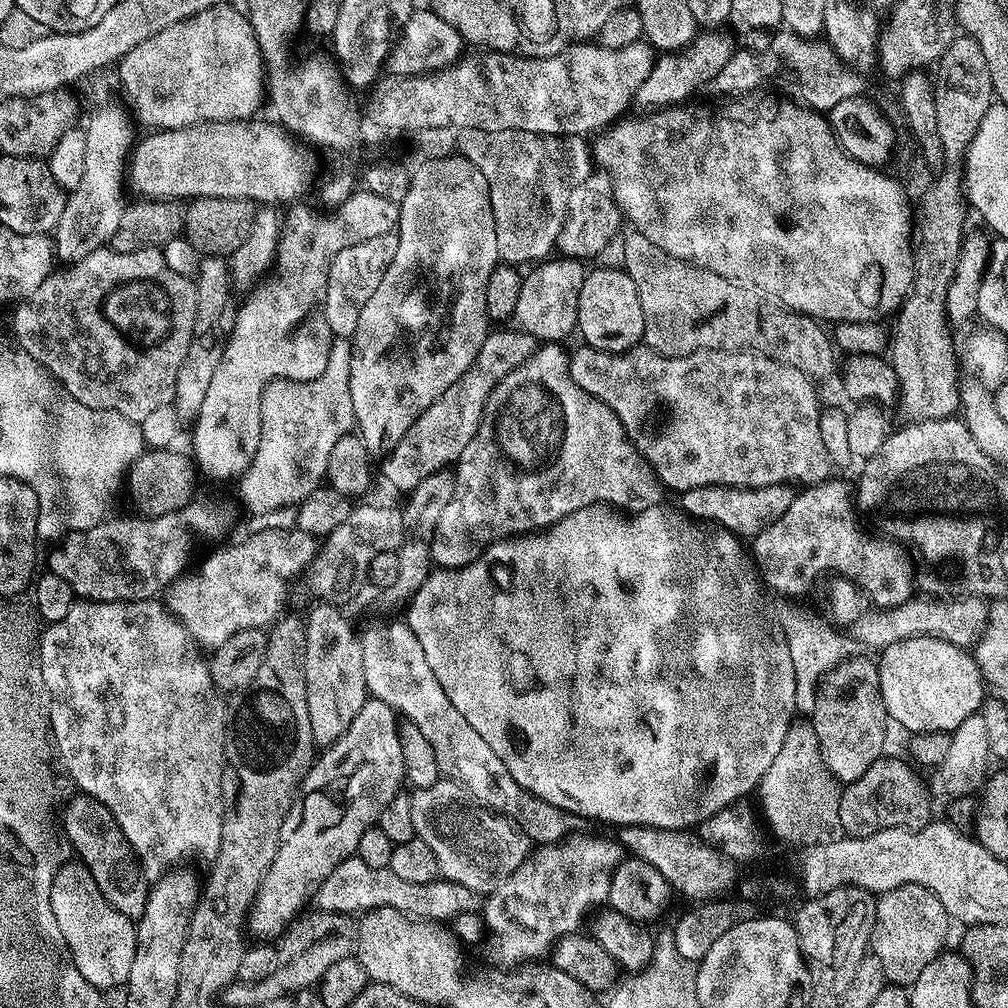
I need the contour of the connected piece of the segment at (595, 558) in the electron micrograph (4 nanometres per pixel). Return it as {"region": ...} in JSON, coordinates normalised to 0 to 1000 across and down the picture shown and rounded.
{"region":[[[586,500],[577,506],[569,506],[562,514],[558,514],[553,520],[547,520],[544,524],[538,524],[531,528],[526,528],[518,532],[506,532],[503,536],[493,536],[490,540],[485,540],[477,548],[476,553],[467,556],[462,562],[457,563],[433,563],[425,568],[423,577],[415,581],[415,585],[404,596],[405,612],[403,618],[405,624],[415,633],[416,640],[419,641],[419,649],[423,649],[423,657],[427,660],[427,665],[431,665],[431,673],[442,685],[442,692],[450,696],[450,704],[470,720],[471,726],[486,739],[486,744],[498,752],[502,764],[526,788],[538,792],[538,796],[546,796],[546,800],[554,800],[558,804],[567,806],[570,810],[578,810],[580,814],[596,813],[599,817],[611,817],[610,819],[634,819],[636,821],[660,821],[661,823],[687,823],[704,813],[704,811],[717,806],[729,799],[730,794],[737,792],[741,786],[749,787],[754,780],[754,774],[764,764],[764,756],[772,749],[772,744],[776,744],[776,736],[780,736],[780,728],[788,716],[791,709],[790,697],[788,696],[788,662],[784,655],[784,645],[780,639],[780,633],[771,622],[771,612],[764,606],[764,599],[758,596],[759,580],[744,555],[743,549],[736,541],[735,533],[729,532],[726,528],[721,528],[718,524],[713,524],[710,520],[697,520],[693,516],[675,507],[674,503],[652,502],[642,504],[630,510],[620,510],[602,500]]]}

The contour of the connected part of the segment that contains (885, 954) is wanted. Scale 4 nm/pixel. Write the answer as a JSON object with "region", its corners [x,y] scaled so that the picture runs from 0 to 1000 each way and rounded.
{"region":[[[900,877],[872,886],[867,897],[863,944],[875,956],[878,973],[881,976],[904,978],[911,966],[915,966],[915,962],[919,962],[919,958],[923,958],[923,954],[927,954],[927,950],[938,943],[940,917],[942,910],[935,895],[931,895],[931,891],[927,891],[927,887],[915,879]]]}

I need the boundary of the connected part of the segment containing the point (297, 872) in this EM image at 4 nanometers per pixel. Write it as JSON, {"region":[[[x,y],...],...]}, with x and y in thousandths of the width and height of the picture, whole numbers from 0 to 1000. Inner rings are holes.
{"region":[[[362,694],[351,716],[343,720],[339,732],[324,739],[318,746],[321,747],[313,751],[310,761],[302,770],[302,775],[298,777],[298,783],[284,808],[284,815],[280,815],[272,851],[262,865],[262,870],[258,873],[256,883],[245,902],[244,921],[245,924],[258,929],[254,931],[270,931],[266,929],[276,928],[286,916],[289,918],[295,912],[294,905],[305,893],[307,896],[308,890],[317,880],[318,875],[340,853],[346,853],[353,847],[355,831],[359,831],[361,824],[376,814],[377,805],[398,785],[397,777],[402,777],[395,710],[378,694]]]}

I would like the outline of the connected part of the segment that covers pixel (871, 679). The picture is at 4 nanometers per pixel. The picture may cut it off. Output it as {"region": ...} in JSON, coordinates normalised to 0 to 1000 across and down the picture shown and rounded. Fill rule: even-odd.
{"region":[[[857,651],[834,654],[818,668],[810,687],[810,702],[804,717],[815,744],[815,756],[834,779],[847,776],[859,768],[862,760],[878,749],[877,733],[881,730],[883,711],[875,696],[873,669],[868,658]]]}

